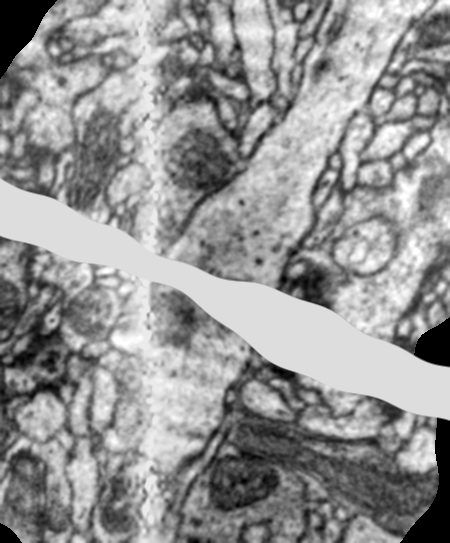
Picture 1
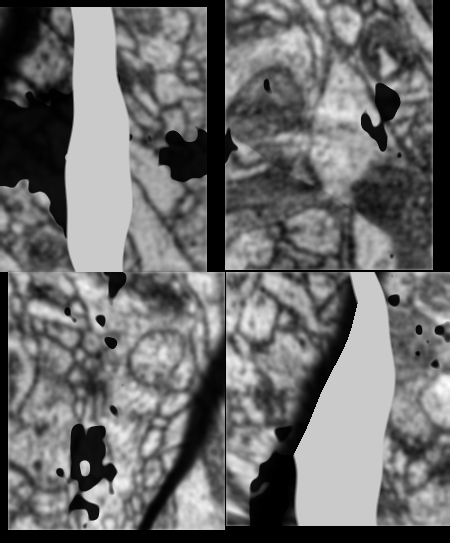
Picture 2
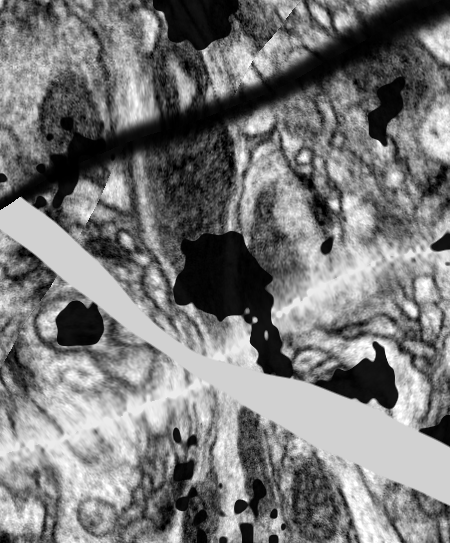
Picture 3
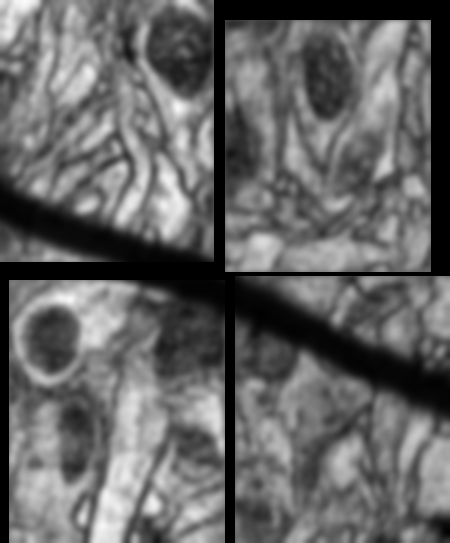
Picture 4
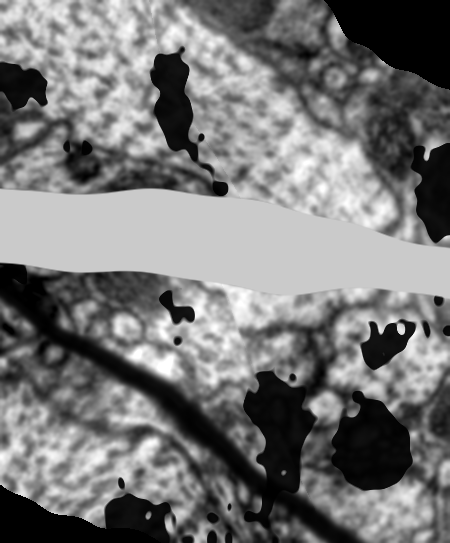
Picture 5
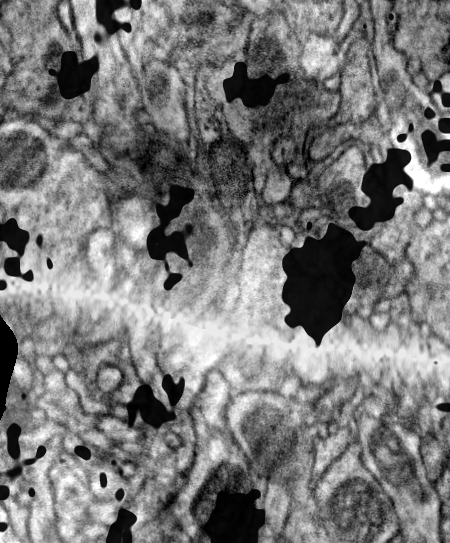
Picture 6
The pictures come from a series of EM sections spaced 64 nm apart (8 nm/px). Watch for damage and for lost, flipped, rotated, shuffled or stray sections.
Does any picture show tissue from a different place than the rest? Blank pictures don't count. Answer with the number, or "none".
5

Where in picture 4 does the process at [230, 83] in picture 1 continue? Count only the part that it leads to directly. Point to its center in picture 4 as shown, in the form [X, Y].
[229, 166]

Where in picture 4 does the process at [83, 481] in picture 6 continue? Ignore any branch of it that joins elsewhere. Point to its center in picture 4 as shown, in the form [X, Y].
[74, 40]

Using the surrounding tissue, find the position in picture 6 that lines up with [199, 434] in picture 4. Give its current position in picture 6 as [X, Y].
[160, 85]

